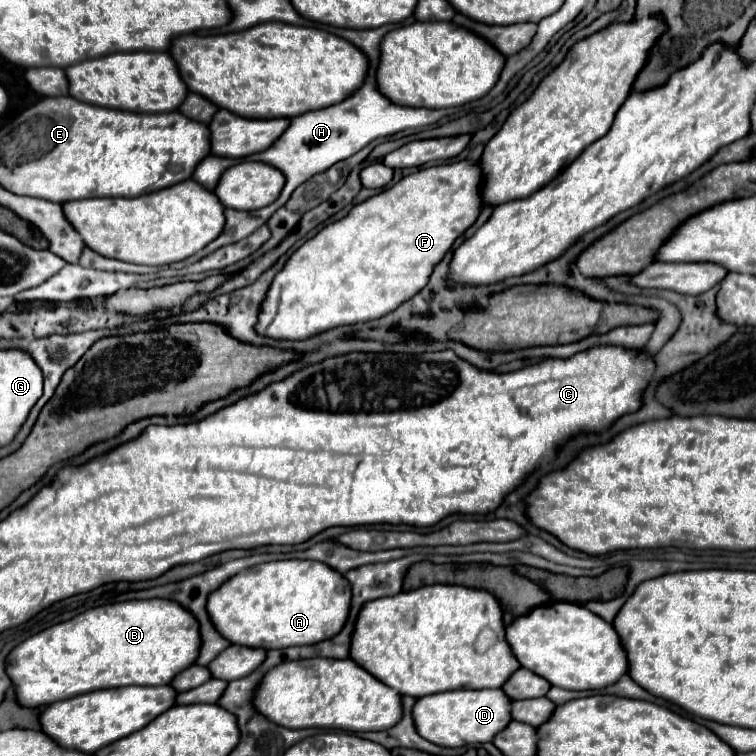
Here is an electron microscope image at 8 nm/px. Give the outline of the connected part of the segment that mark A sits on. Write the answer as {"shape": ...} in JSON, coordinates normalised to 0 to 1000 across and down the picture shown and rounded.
{"shape":[[[411,741],[340,746],[303,765],[274,794],[284,831],[308,852],[335,857],[382,857],[446,841],[464,807],[464,772],[451,757]]]}

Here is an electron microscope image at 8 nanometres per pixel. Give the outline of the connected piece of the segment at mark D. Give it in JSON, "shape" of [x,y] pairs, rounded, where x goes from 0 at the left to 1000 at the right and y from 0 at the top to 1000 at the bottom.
{"shape":[[[597,913],[552,926],[546,937],[546,950],[552,968],[581,987],[604,989],[626,981],[649,981],[679,950],[676,950],[676,923],[663,913]]]}

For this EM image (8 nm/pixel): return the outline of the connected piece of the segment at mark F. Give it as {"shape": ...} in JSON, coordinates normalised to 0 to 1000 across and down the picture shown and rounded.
{"shape":[[[612,212],[560,222],[504,257],[467,272],[454,291],[430,299],[385,336],[353,384],[337,439],[364,450],[403,450],[446,431],[488,426],[515,415],[565,376],[573,352],[597,328],[602,315],[631,291],[636,278],[634,243],[636,228],[631,217]]]}

